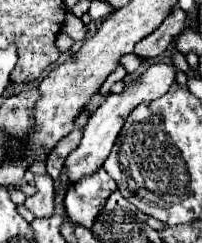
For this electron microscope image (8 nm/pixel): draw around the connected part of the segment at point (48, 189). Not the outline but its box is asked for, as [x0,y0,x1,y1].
[25,174,55,216]

